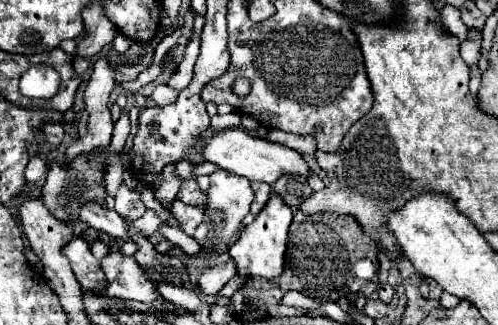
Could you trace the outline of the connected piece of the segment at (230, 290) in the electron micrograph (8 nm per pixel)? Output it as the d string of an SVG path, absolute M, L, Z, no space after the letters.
M239 275L234 276L224 287L217 293L217 297L232 297L241 287L243 287L247 277Z

